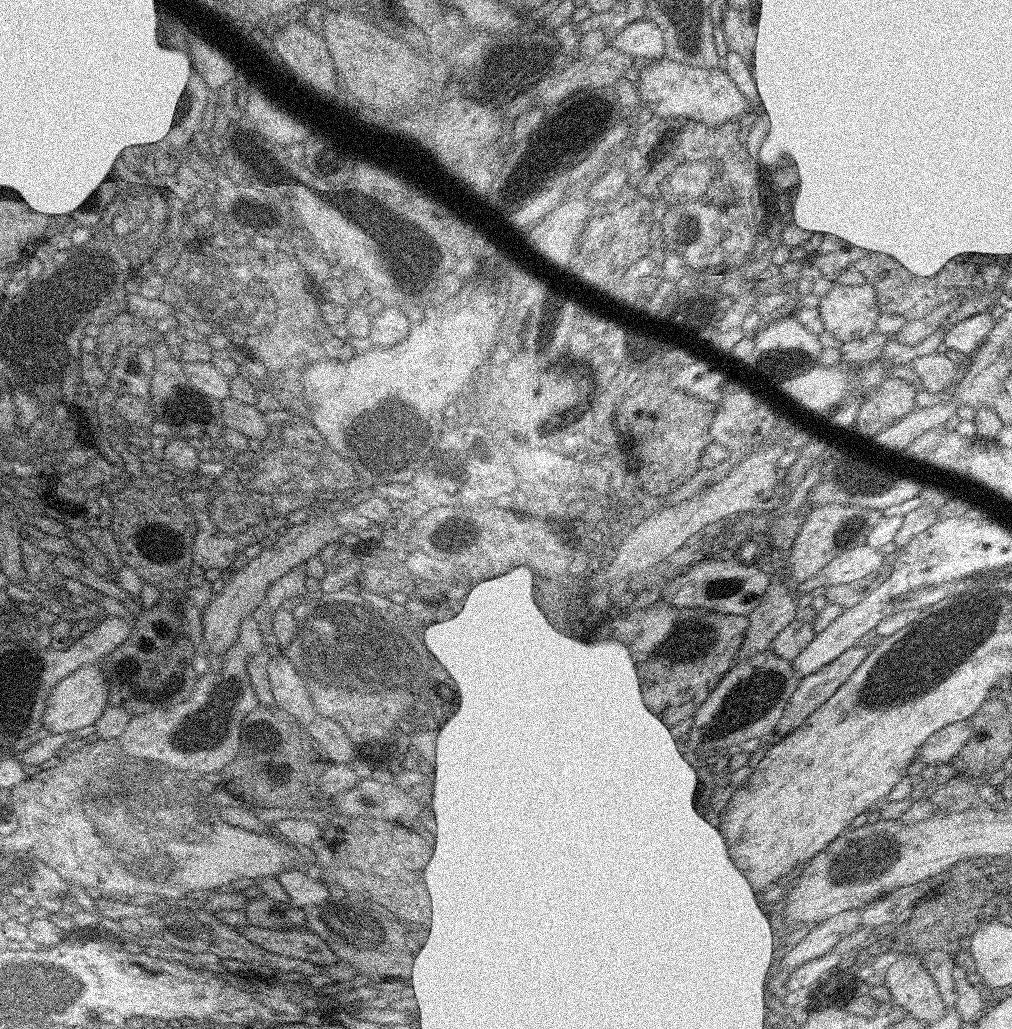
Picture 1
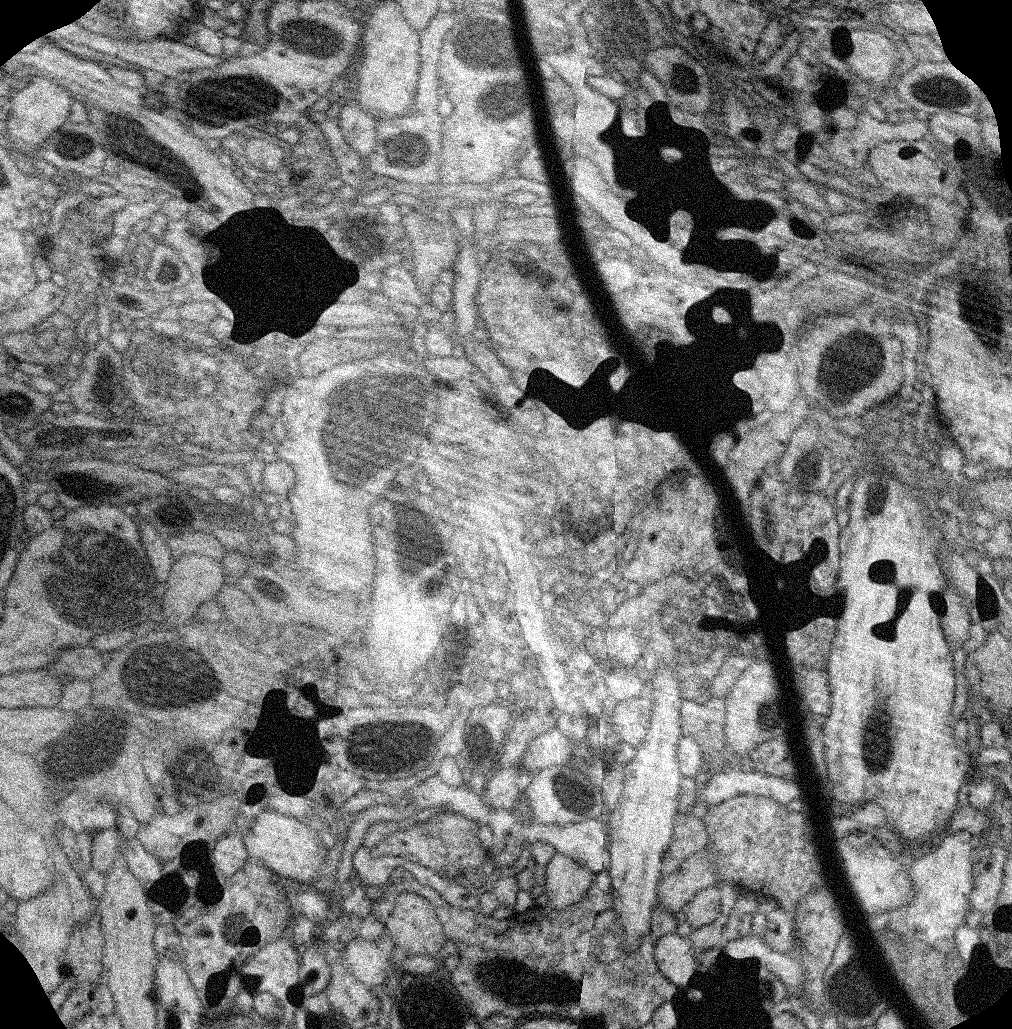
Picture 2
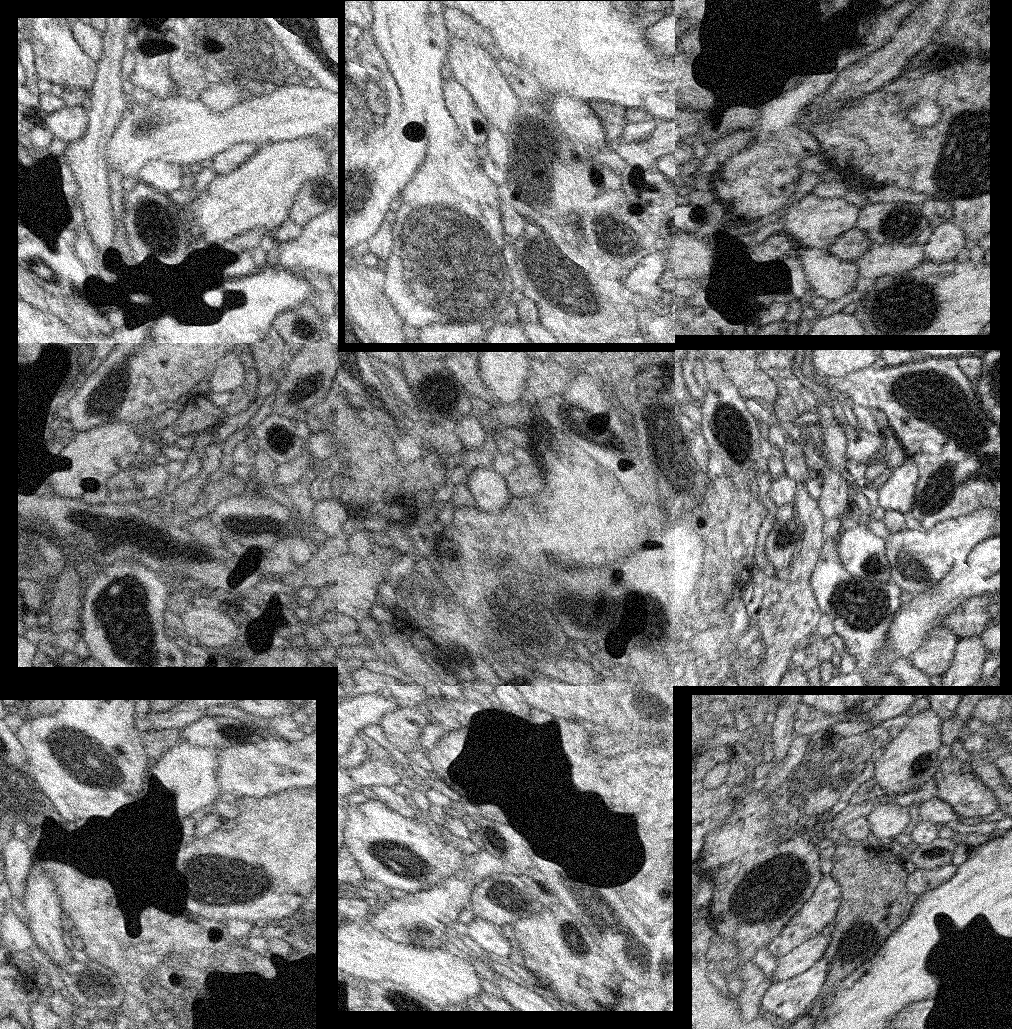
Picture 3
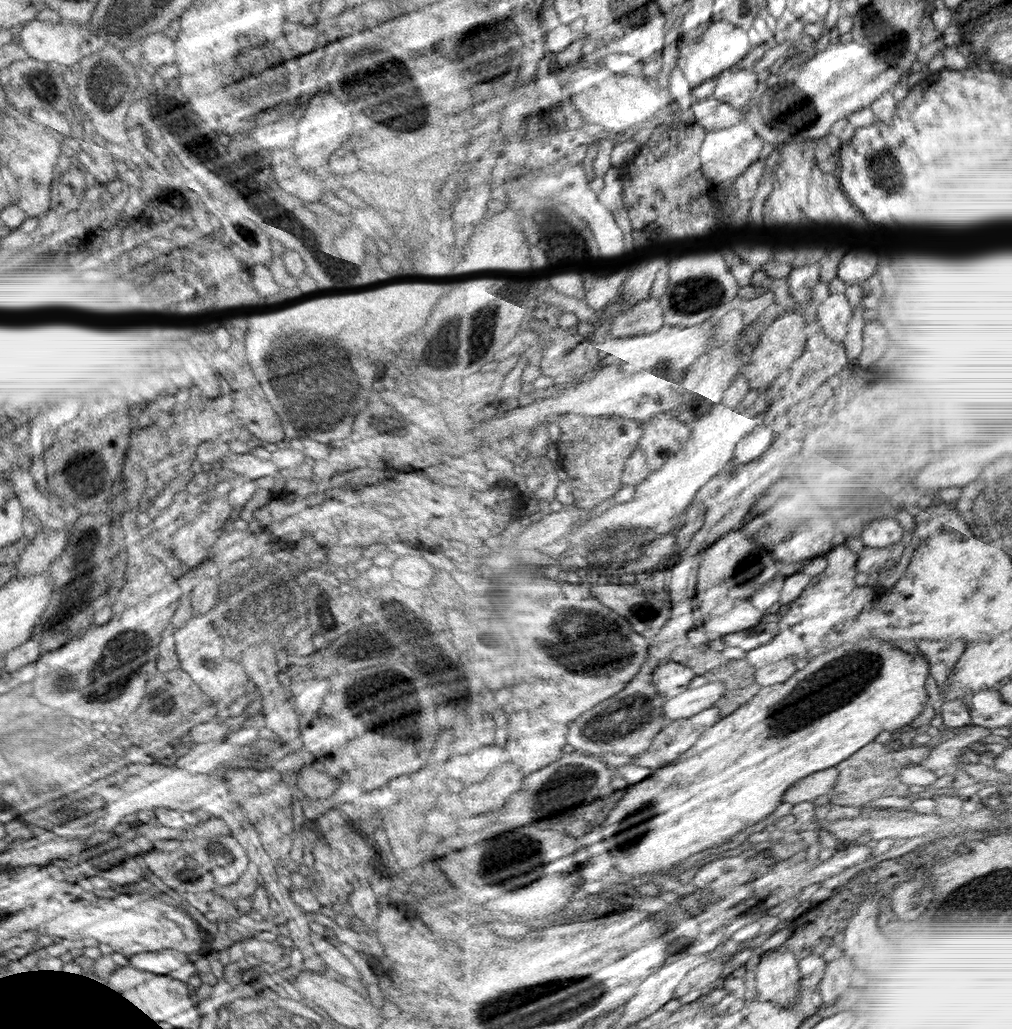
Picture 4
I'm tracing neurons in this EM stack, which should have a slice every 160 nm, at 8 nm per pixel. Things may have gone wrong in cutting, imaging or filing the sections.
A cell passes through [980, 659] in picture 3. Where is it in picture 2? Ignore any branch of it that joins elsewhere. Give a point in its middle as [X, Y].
[676, 891]

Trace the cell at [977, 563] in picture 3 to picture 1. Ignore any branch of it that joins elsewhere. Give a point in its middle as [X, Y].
[967, 338]

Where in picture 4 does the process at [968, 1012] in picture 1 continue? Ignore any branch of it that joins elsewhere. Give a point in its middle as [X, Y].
[837, 981]

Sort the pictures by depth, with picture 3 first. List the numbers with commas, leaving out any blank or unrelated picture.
3, 2, 4, 1

